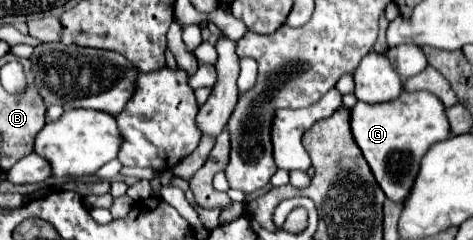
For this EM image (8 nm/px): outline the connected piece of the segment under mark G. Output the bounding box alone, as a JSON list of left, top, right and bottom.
[350,93,450,201]

